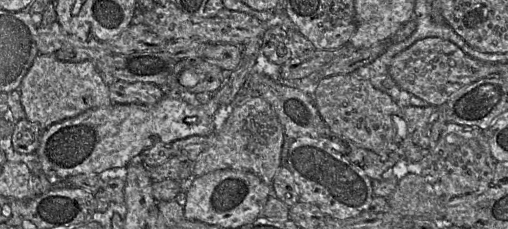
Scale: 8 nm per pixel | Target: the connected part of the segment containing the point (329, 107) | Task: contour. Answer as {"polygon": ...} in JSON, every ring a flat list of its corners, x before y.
{"polygon":[[352,74,332,75,318,84,313,100,329,130,343,142,353,143,378,155,398,151,407,133,401,108,388,94]]}

